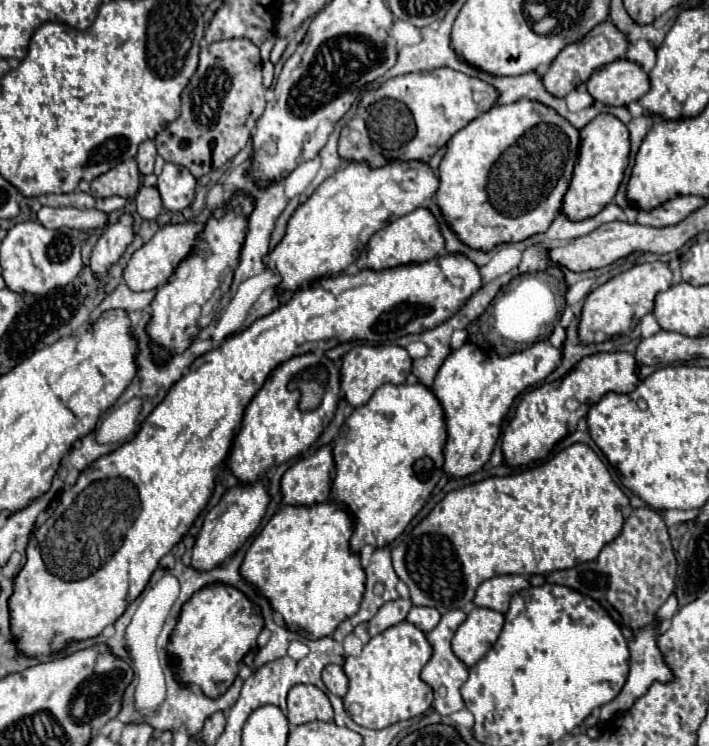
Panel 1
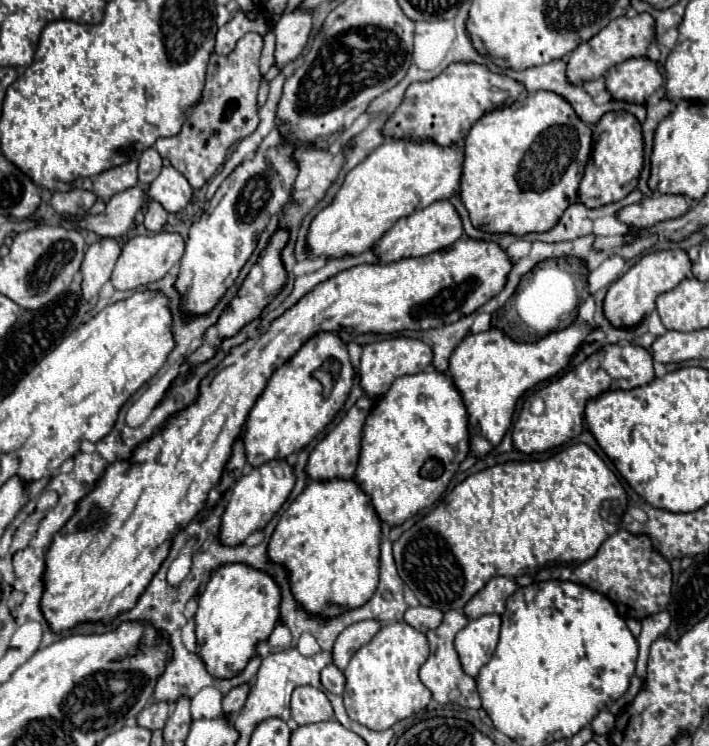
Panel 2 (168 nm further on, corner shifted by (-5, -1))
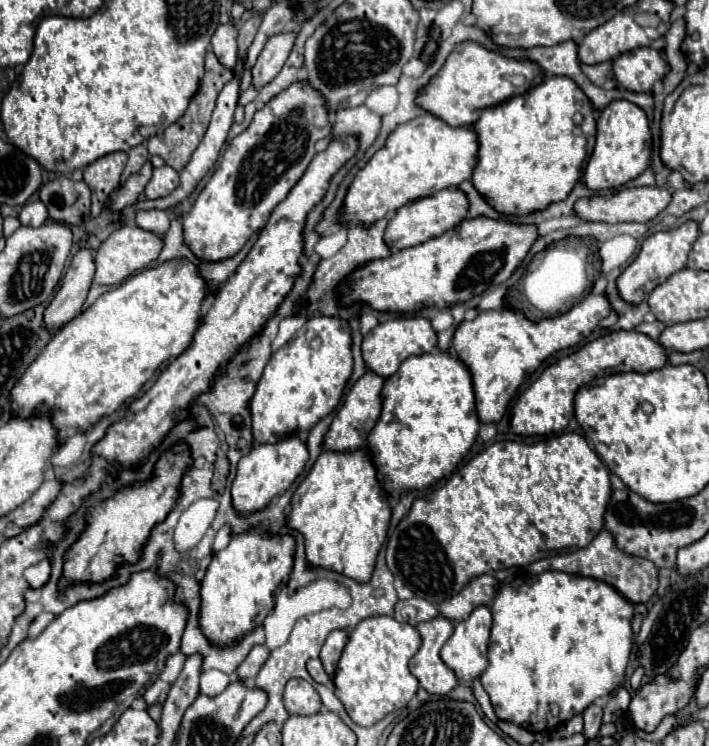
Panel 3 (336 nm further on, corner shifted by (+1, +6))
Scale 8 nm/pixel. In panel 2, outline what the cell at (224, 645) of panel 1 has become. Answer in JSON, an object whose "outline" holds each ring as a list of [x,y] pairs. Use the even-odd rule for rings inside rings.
{"outline":[[[227,564],[211,574],[209,582],[199,592],[199,608],[193,618],[197,634],[195,654],[203,660],[211,676],[227,680],[247,666],[257,646],[269,638],[279,620],[279,600],[277,584],[267,574],[245,564]],[[227,664],[235,664],[235,668],[227,670]]]}

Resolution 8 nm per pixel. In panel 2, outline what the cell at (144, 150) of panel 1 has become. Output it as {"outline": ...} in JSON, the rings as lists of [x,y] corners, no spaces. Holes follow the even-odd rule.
{"outline":[[[147,148],[141,158],[139,158],[139,182],[141,184],[151,184],[157,174],[161,172],[161,164],[163,158],[159,156],[159,152],[155,148]]]}

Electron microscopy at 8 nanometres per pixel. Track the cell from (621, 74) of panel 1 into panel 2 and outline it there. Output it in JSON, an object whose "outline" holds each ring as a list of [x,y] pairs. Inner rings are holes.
{"outline":[[[631,58],[605,74],[605,86],[615,100],[645,104],[645,100],[663,86],[663,76],[653,60]]]}

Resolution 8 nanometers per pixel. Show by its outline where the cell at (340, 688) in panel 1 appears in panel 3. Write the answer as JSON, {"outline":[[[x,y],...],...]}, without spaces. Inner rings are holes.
{"outline":[[[309,659],[307,661],[307,671],[309,671],[309,675],[317,681],[317,683],[327,683],[331,677],[325,673],[325,669],[323,669],[323,665],[321,665],[321,661],[319,659]]]}

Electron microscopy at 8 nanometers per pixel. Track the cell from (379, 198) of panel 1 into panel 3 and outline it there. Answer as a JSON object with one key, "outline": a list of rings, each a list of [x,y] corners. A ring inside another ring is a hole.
{"outline":[[[431,113],[399,125],[387,145],[373,155],[349,185],[343,219],[351,221],[357,217],[357,221],[371,225],[377,219],[391,217],[405,203],[457,187],[471,177],[477,165],[477,149],[477,133],[471,127],[451,127]]]}

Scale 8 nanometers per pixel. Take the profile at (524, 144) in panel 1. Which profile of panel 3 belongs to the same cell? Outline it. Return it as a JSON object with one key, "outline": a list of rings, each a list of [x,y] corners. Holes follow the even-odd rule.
{"outline":[[[547,77],[527,93],[517,95],[497,107],[485,109],[481,119],[475,123],[475,131],[479,135],[479,163],[473,169],[473,185],[499,213],[527,215],[531,211],[545,209],[549,203],[563,201],[573,185],[579,183],[583,167],[591,153],[591,143],[595,139],[593,103],[585,97],[583,89],[571,77]],[[577,111],[585,115],[583,125],[575,125],[573,121],[573,115]]]}

